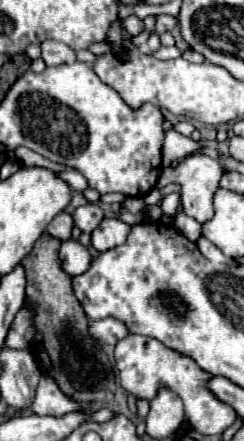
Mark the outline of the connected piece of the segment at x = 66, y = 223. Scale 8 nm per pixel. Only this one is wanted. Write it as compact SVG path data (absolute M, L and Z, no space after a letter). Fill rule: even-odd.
M67 212L57 214L53 222L47 226L47 232L59 240L69 240L71 238L71 228L73 228L73 216Z

